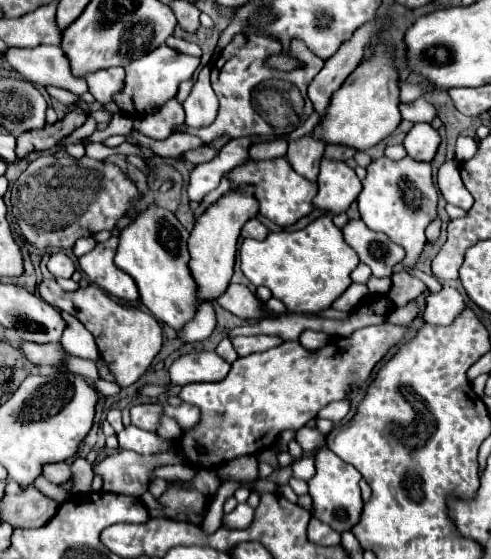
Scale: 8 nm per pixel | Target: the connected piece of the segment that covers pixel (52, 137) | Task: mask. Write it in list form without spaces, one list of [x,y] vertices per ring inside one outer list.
[[[76,107],[62,121],[56,121],[54,125],[46,125],[46,129],[34,129],[34,131],[22,133],[16,141],[16,157],[24,159],[32,151],[48,151],[56,147],[84,121],[86,121],[86,113],[80,107]]]

